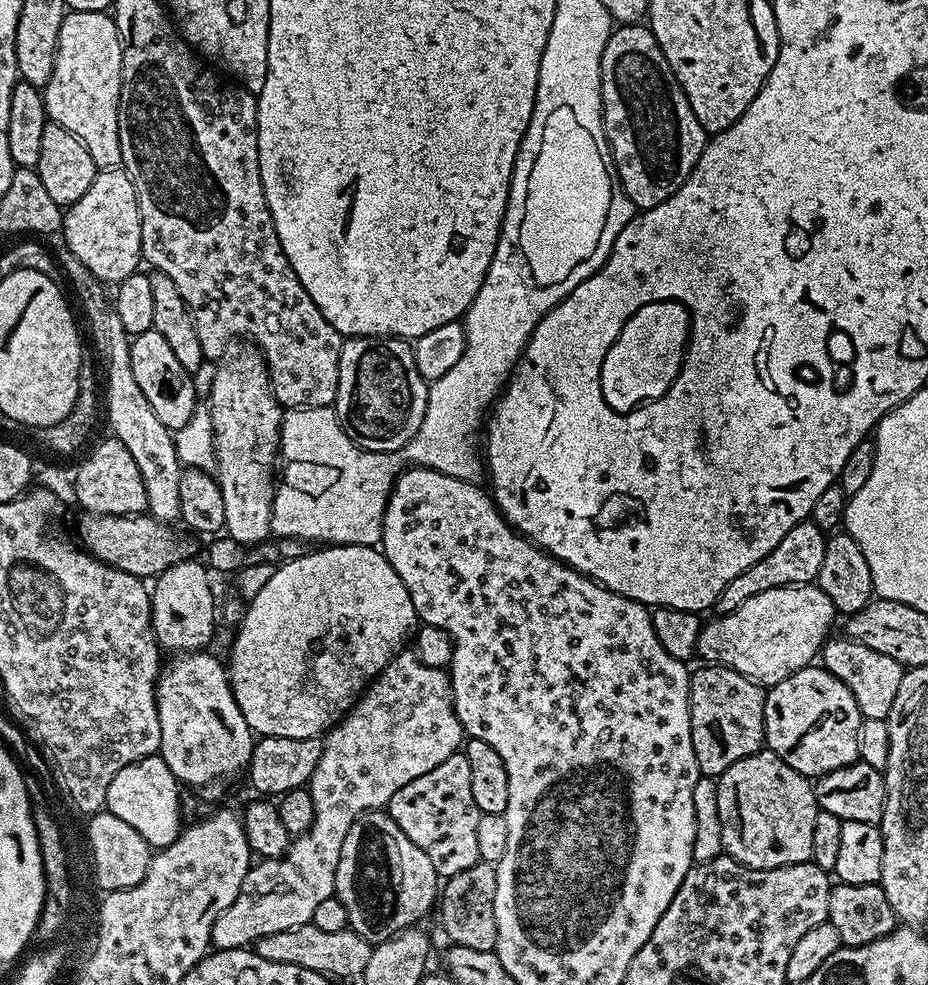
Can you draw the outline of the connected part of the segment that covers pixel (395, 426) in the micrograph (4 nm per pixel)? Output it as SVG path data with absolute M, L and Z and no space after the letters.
M353 336L345 339L340 355L338 394L334 405L336 417L342 430L346 430L348 437L360 448L364 448L368 452L397 452L399 448L406 446L406 442L410 442L410 438L414 438L414 434L418 434L418 430L422 426L422 418L426 414L426 406L428 405L428 385L429 381L424 380L422 374L418 374L418 366L414 366L414 354L412 353L412 344L409 341L398 336Z

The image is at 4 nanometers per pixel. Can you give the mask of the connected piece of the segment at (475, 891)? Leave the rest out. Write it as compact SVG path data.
M479 863L454 874L443 881L438 896L440 924L455 946L466 946L470 950L495 952L498 942L498 925L494 916L494 898L497 865Z

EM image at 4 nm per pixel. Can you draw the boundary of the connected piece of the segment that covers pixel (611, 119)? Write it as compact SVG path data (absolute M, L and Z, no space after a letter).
M643 23L621 24L613 31L606 50L602 50L600 97L616 176L633 209L666 202L690 178L710 136L694 118L694 110L690 110L690 102L651 28Z

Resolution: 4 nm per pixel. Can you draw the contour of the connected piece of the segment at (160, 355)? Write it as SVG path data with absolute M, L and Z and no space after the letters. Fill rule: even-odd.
M156 328L146 330L142 334L131 337L130 340L130 366L134 370L134 382L142 390L146 402L150 402L150 410L158 417L162 426L173 430L182 427L197 411L196 384L193 373L188 372L170 351L166 338L158 334Z

